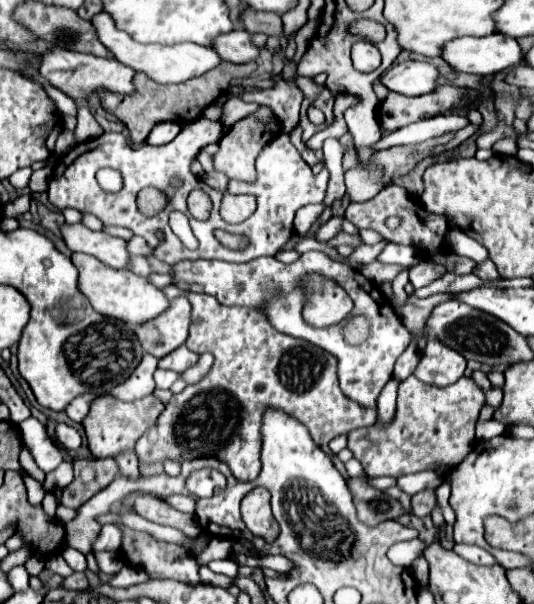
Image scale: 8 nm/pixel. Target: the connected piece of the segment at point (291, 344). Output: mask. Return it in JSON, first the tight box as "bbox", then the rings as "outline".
{"bbox":[136,292,376,482],"outline":[[[190,292],[188,300],[192,304],[192,326],[186,346],[198,354],[212,352],[216,360],[212,372],[202,382],[186,386],[180,394],[172,396],[156,426],[138,440],[136,456],[142,460],[142,464],[166,460],[182,464],[192,458],[216,458],[232,470],[236,480],[252,482],[262,470],[262,416],[268,408],[278,408],[302,422],[318,446],[328,444],[336,436],[348,436],[352,430],[376,422],[376,410],[360,408],[342,394],[336,376],[336,358],[328,356],[324,350],[312,344],[280,334],[276,328],[272,328],[264,310],[248,306],[224,306],[214,296],[196,292]]]}

